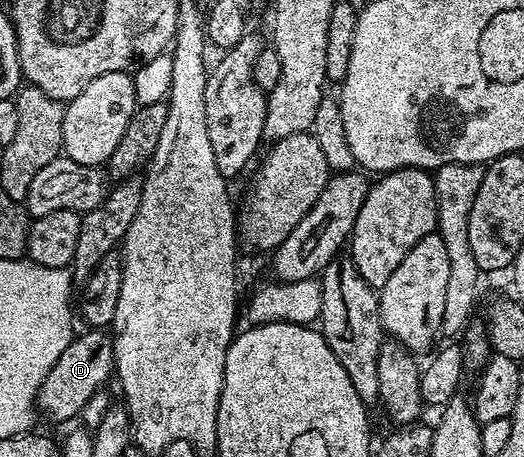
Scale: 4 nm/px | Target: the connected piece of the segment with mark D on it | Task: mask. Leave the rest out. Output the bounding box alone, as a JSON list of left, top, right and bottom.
[37,328,115,422]

